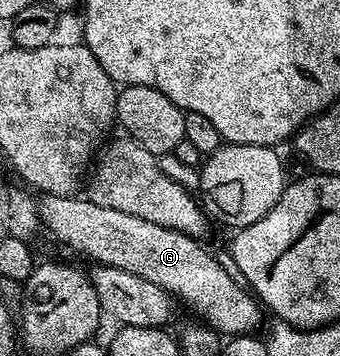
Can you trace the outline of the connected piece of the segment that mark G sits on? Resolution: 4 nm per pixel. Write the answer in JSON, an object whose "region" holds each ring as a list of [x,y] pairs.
{"region":[[[46,194],[38,204],[39,218],[60,243],[67,244],[74,252],[83,252],[94,264],[116,266],[128,270],[128,274],[148,278],[148,282],[163,288],[175,301],[182,303],[183,300],[223,337],[248,336],[259,331],[263,305],[235,279],[229,267],[226,269],[212,253],[202,249],[201,239],[156,226],[156,222],[144,222],[144,218],[136,218],[136,214],[124,214],[124,210],[112,210],[88,198],[78,198],[74,194]]]}

